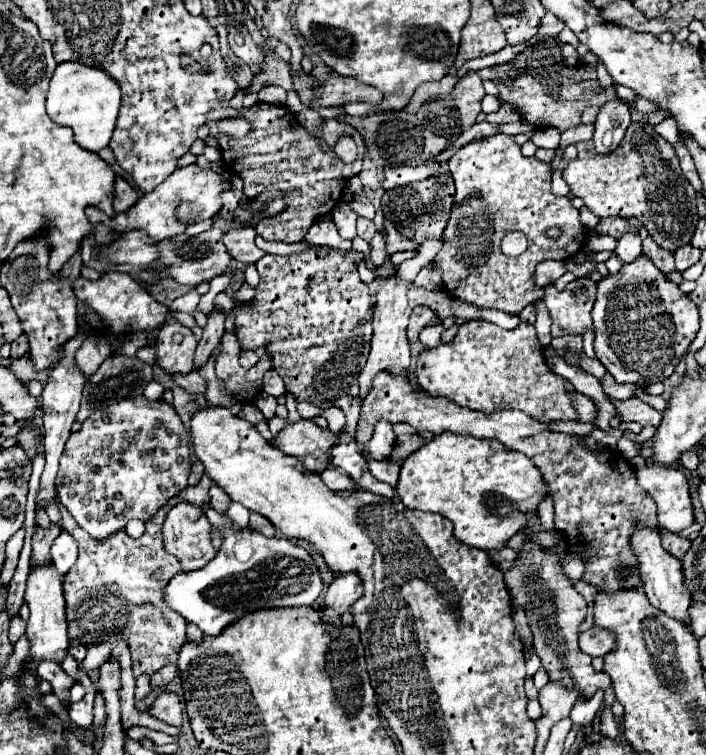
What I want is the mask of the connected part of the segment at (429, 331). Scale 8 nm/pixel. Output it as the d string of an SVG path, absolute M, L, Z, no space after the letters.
M438 317L438 323L436 323L434 327L426 327L426 329L422 331L422 335L420 335L422 345L424 345L424 347L434 347L434 345L438 345L438 343L440 343L440 335L442 335L442 331L444 331L444 327L442 327L442 319Z

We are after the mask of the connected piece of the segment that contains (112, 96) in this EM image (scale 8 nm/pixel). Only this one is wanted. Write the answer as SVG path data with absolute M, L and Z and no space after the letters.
M74 61L56 65L54 75L50 79L46 109L54 123L66 125L74 131L74 141L80 147L94 153L108 147L118 117L118 107L120 107L120 87L108 73L102 73L96 67L88 67Z

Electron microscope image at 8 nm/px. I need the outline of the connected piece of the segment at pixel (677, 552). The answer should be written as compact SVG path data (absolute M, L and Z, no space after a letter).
M664 533L664 537L662 537L662 547L666 547L666 551L672 553L674 557L682 559L684 553L690 549L690 539L680 537L680 535L676 535L676 533Z

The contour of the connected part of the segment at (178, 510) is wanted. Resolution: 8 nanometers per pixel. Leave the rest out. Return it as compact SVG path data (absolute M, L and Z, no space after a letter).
M192 503L174 505L162 525L162 539L168 553L172 553L184 569L200 569L214 555L210 545L210 521L200 507Z

